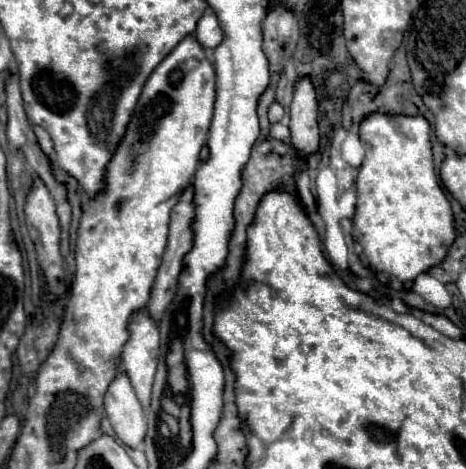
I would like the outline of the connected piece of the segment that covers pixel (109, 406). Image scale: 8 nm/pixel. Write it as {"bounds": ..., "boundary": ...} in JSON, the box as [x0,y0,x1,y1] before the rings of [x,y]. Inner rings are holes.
{"bounds":[104,371,146,449],"boundary":[[[120,371],[120,375],[110,383],[104,395],[104,409],[120,443],[136,449],[146,437],[146,411],[136,399],[130,379],[124,371]]]}

